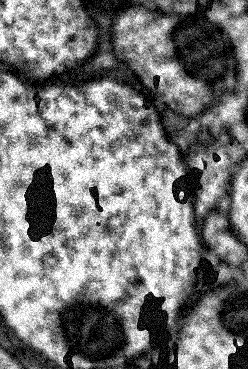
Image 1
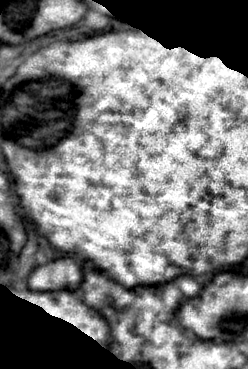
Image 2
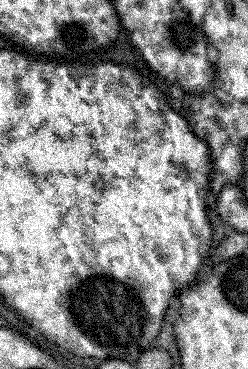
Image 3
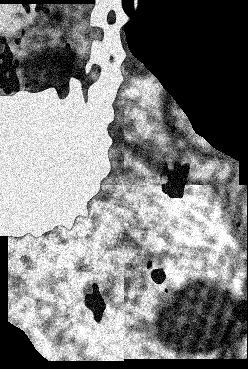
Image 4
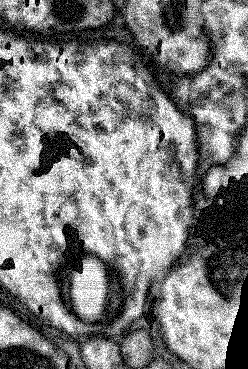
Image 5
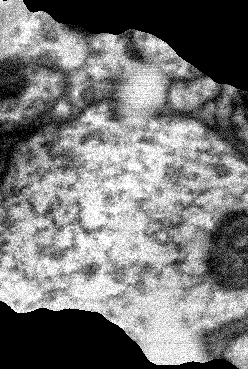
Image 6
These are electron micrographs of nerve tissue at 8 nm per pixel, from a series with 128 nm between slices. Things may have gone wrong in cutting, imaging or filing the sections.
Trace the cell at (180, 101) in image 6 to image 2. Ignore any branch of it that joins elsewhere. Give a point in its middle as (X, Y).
(64, 273)

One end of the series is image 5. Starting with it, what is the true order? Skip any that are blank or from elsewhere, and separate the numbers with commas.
5, 3, 2, 6, 4, 1

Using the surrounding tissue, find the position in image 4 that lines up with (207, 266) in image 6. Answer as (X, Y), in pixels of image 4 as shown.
(155, 315)

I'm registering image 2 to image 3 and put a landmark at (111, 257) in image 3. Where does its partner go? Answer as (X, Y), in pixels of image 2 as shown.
(87, 148)

